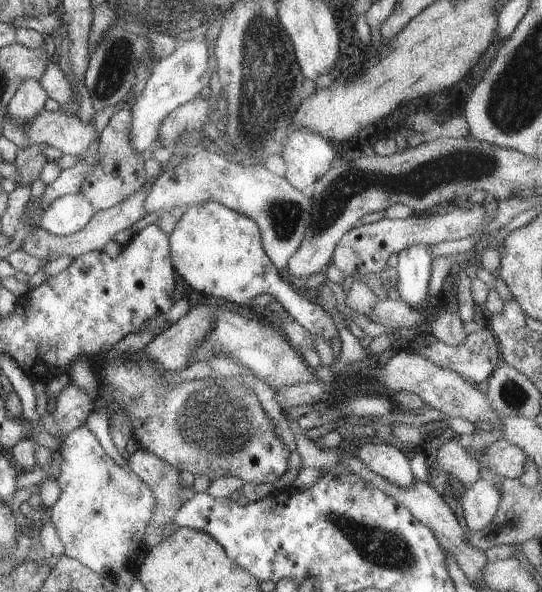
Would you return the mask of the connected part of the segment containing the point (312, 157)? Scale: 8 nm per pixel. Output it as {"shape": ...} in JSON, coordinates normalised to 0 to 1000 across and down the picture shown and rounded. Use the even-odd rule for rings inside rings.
{"shape":[[[550,216],[530,228],[526,248],[518,257],[528,279],[528,304],[550,321],[570,323],[577,311],[611,285],[609,277],[616,267],[624,267],[622,262],[614,240],[605,233],[590,230],[587,223],[576,223],[572,216]]]}

